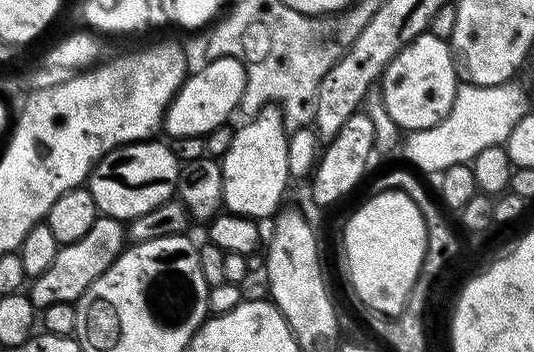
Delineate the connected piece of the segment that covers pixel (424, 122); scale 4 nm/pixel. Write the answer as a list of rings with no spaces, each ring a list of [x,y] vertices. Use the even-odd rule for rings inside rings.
[[[427,33],[413,39],[386,66],[380,80],[380,100],[395,125],[409,133],[428,129],[441,121],[448,109],[452,109],[452,101],[459,86],[460,80],[454,72],[454,57],[450,54],[449,42]]]

